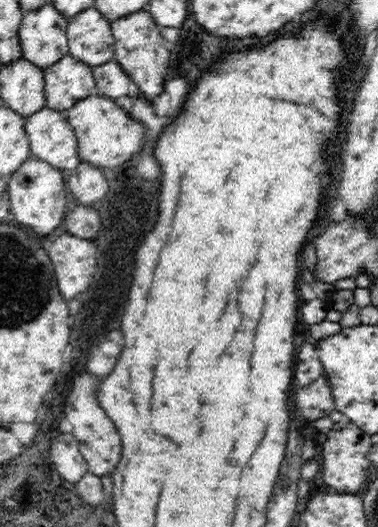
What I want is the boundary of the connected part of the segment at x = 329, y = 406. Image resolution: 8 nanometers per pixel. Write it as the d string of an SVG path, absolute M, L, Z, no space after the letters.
M322 375L308 386L298 388L294 393L294 407L300 424L310 424L316 419L328 418L335 411L332 391Z

